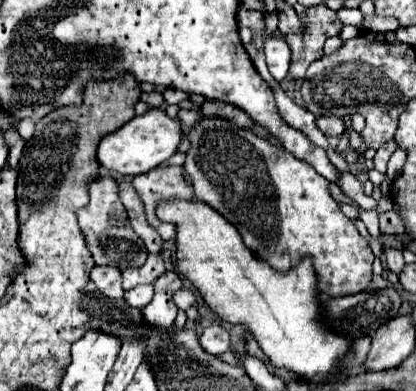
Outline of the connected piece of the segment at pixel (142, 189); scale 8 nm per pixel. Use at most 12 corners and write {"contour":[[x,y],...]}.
{"contour":[[158,167],[130,179],[162,241],[174,225],[156,219],[158,199],[194,195],[184,167]]}

